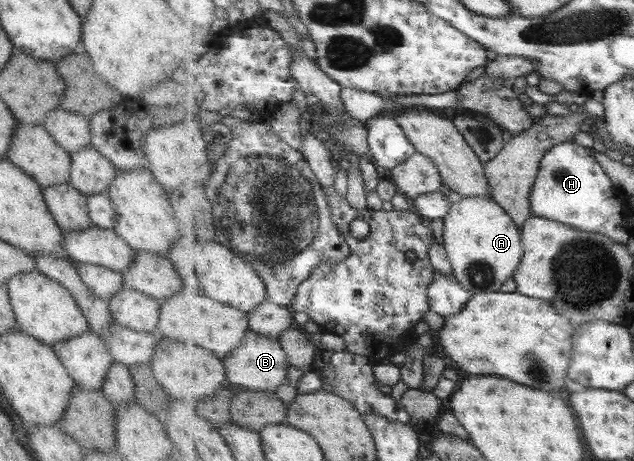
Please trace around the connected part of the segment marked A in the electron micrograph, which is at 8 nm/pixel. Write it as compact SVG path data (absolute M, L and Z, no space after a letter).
M479 195L457 197L443 222L443 243L460 285L473 295L502 291L523 259L521 228L491 197Z

